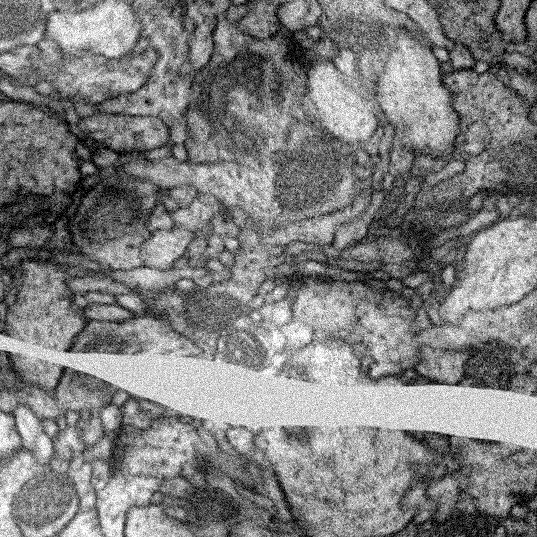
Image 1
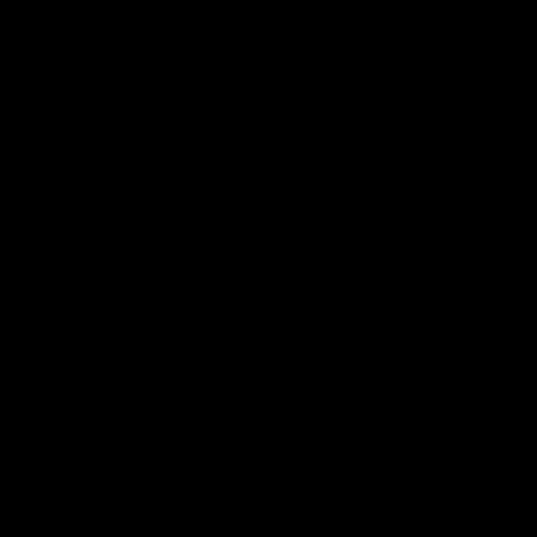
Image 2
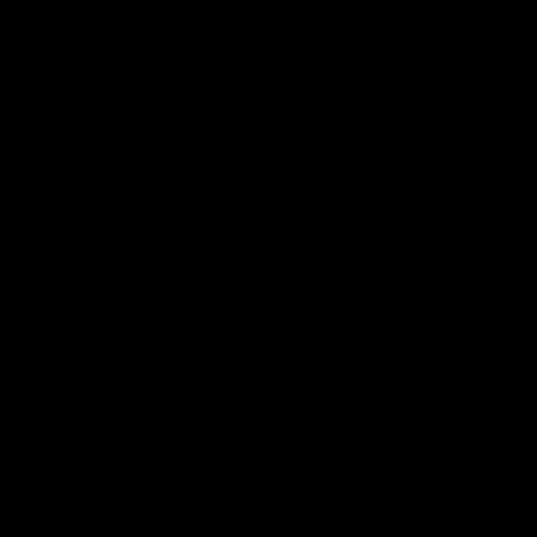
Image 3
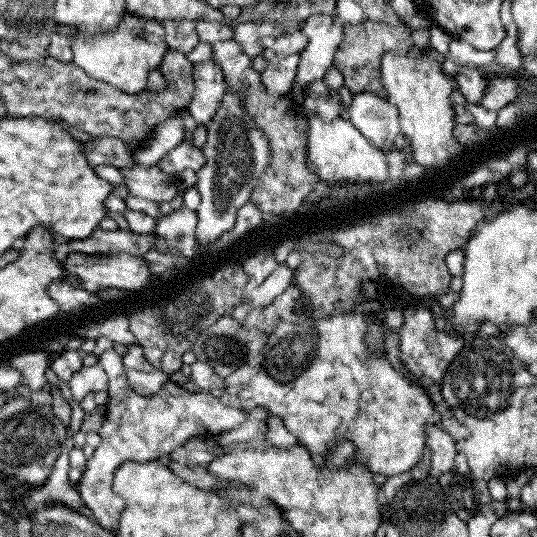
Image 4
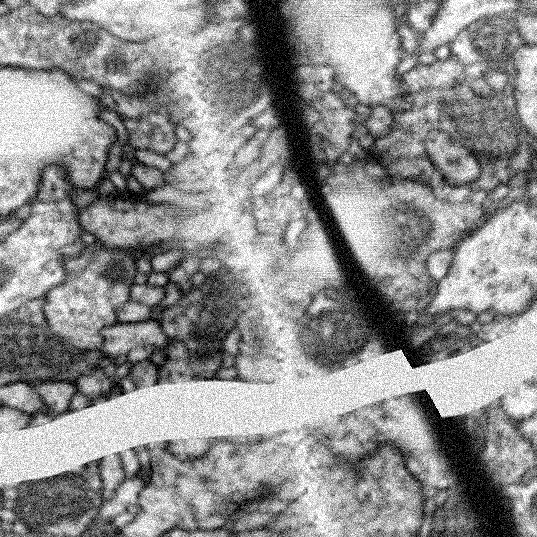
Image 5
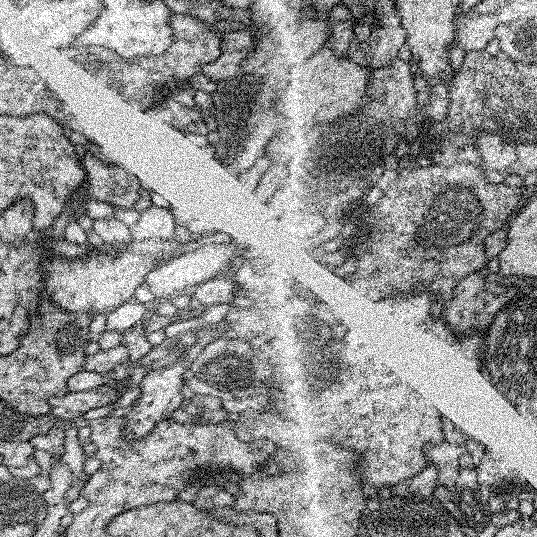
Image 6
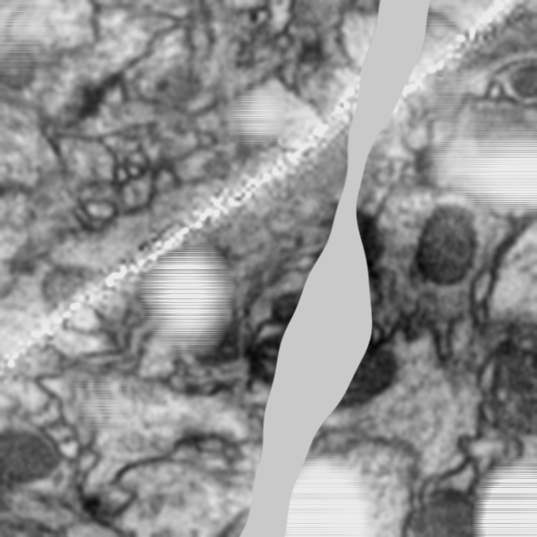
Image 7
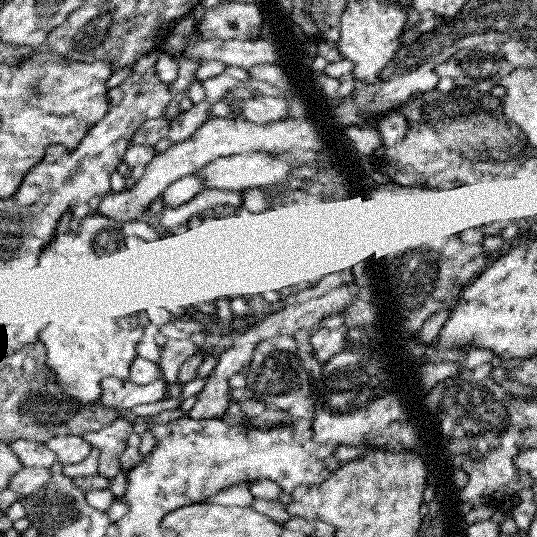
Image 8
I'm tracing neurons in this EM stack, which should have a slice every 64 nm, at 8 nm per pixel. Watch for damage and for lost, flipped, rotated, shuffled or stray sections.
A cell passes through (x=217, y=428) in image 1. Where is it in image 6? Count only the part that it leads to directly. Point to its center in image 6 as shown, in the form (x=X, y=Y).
(x=211, y=401)

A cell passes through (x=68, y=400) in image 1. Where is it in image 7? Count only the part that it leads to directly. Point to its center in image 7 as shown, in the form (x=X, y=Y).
(x=65, y=340)

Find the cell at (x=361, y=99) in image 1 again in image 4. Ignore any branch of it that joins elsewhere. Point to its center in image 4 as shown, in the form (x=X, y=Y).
(x=345, y=153)

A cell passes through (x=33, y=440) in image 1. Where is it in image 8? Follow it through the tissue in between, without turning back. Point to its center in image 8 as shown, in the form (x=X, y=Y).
(x=71, y=450)

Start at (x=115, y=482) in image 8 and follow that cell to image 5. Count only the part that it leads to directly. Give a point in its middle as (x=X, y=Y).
(x=130, y=460)

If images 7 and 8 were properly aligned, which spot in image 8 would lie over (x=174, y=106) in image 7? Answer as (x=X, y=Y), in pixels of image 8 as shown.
(x=243, y=50)

